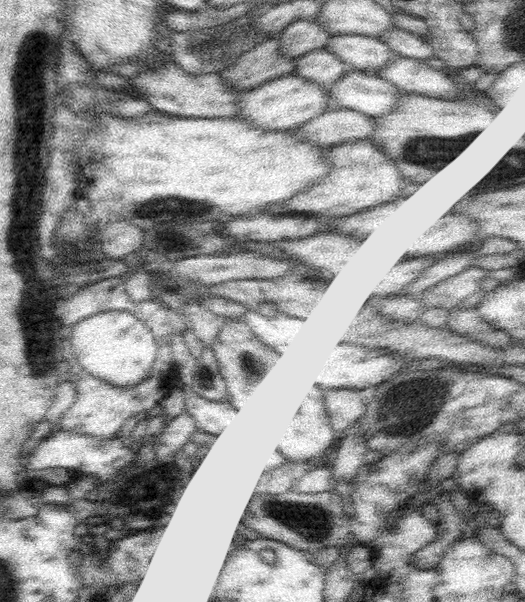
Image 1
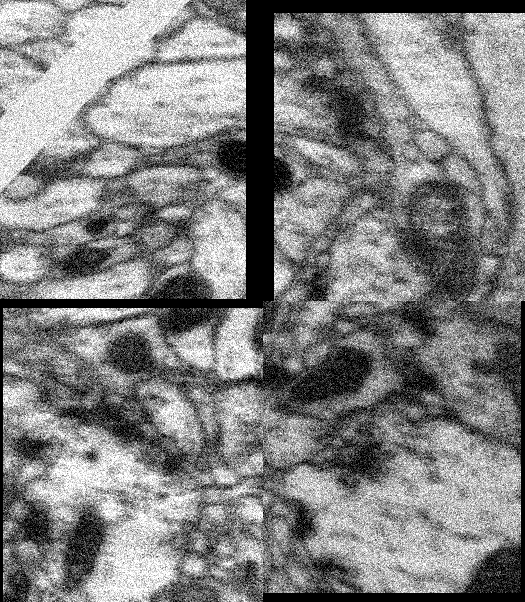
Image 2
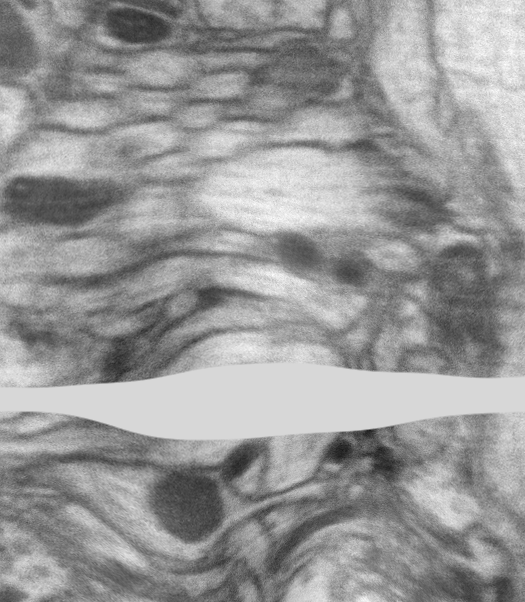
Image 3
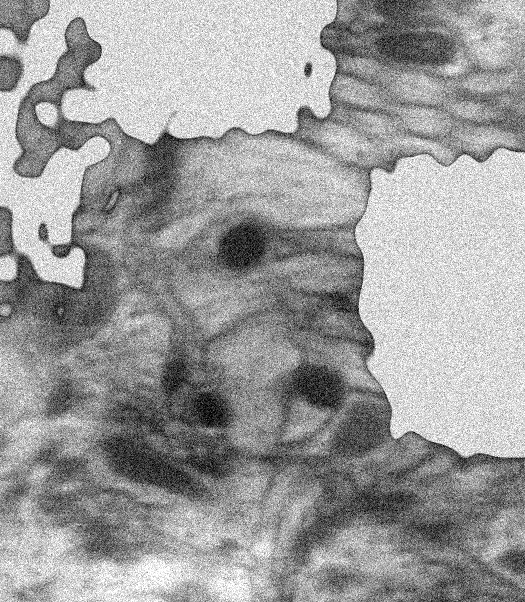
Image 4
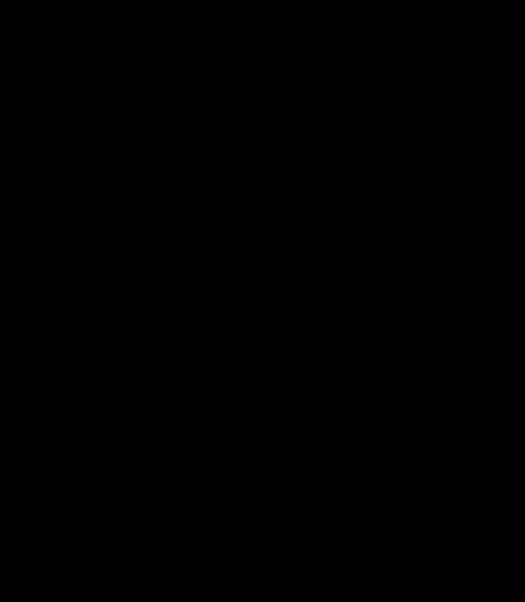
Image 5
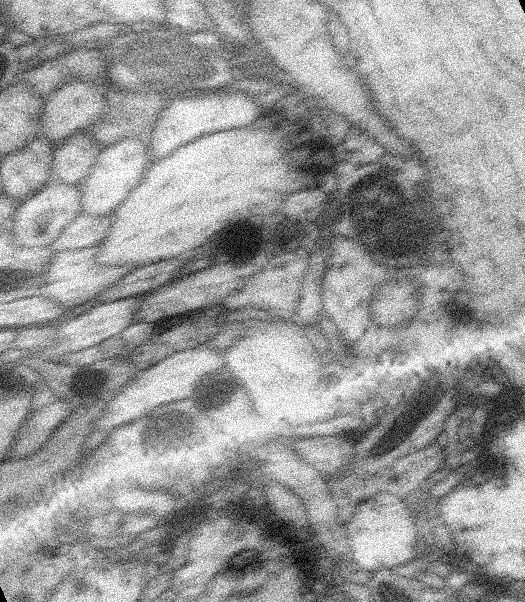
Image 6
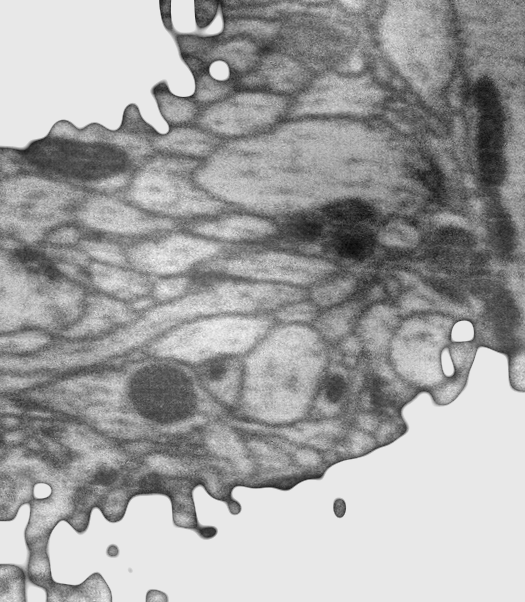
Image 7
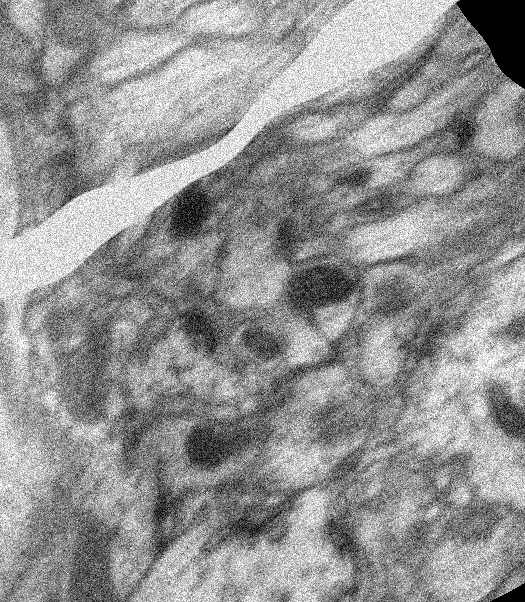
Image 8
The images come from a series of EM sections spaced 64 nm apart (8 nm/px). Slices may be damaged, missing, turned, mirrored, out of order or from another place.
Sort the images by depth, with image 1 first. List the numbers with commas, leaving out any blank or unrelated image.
1, 7, 3, 6, 4, 2, 8

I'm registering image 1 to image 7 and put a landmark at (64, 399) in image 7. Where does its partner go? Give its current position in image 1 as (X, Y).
(514, 400)

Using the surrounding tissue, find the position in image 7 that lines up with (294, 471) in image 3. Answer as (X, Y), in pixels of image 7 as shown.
(280, 404)

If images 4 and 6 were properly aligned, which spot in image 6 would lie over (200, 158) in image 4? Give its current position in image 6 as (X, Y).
(257, 150)

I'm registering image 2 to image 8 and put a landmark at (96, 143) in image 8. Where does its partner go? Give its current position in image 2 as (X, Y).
(298, 108)

